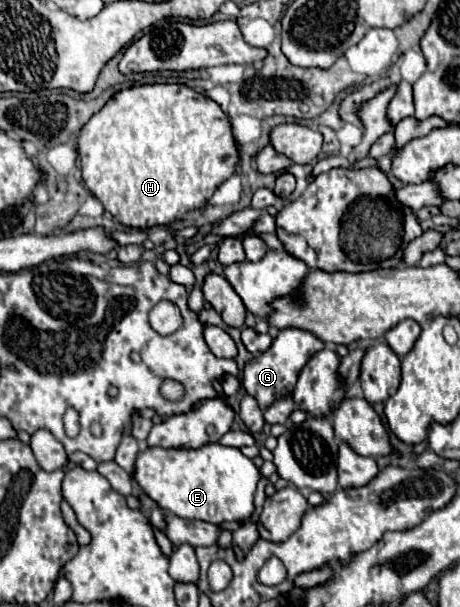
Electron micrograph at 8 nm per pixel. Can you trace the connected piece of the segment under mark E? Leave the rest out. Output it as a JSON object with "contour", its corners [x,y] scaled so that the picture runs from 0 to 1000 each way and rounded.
{"contour":[[[448,731],[430,741],[317,738],[291,764],[291,794],[357,843],[457,863],[526,860],[552,843],[552,811],[565,791],[561,771],[517,738]]]}

